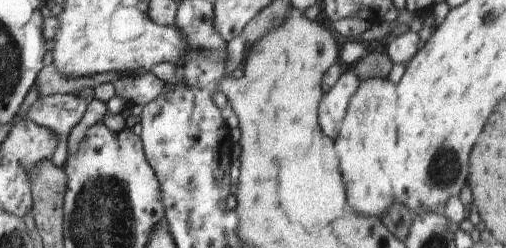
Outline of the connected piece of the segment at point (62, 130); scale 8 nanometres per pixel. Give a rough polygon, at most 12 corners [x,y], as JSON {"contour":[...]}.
{"contour":[[81,93],[37,96],[23,120],[58,135],[50,159],[66,165],[67,137],[88,104]]}

